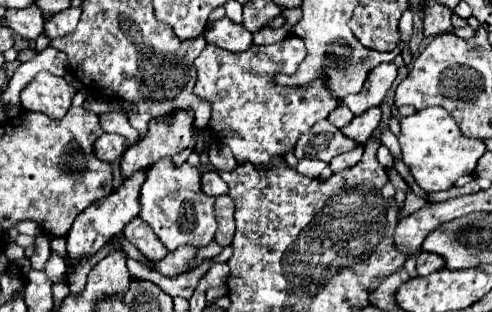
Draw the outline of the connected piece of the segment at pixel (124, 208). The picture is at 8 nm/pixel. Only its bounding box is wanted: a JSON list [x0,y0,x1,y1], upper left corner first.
[66,171,146,259]

